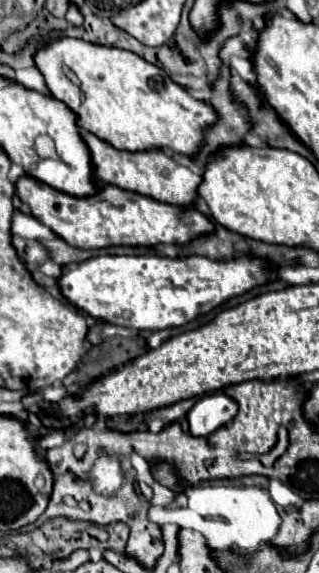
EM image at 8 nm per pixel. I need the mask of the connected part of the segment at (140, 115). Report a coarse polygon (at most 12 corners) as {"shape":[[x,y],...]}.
{"shape":[[55,37],[49,93],[115,149],[189,157],[217,119],[161,67]]}

